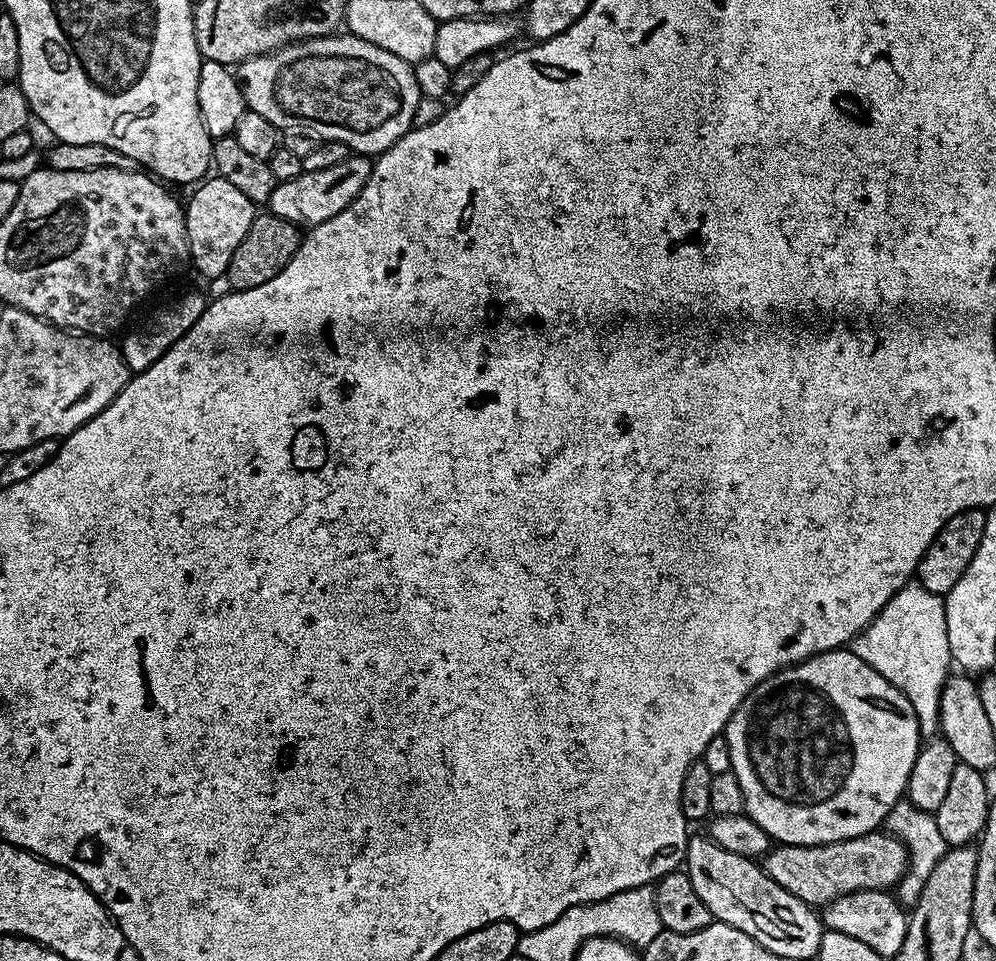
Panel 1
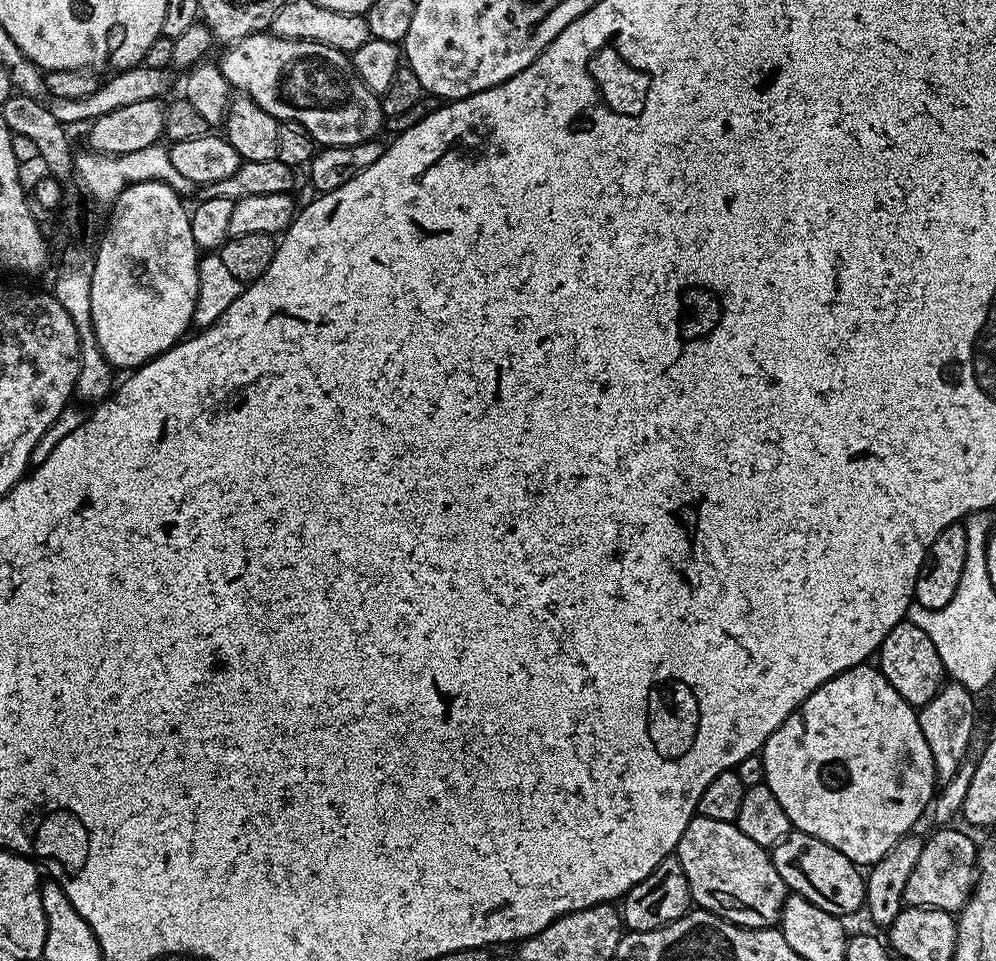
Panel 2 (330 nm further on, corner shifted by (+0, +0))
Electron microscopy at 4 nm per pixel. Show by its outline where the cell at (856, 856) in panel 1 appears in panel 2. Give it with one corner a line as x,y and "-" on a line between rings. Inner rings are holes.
940,826
936,833
924,841
924,849
918,857
918,866
914,866
914,874
910,874
910,882
906,882
904,903
909,908
933,908
953,914
964,907
972,888
976,884
976,853
978,844
956,826

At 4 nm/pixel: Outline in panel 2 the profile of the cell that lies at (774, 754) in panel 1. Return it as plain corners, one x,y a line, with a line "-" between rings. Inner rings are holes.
859,664
818,686
770,734
762,749
764,783
774,790
793,829
822,838
858,866
878,863
902,836
909,835
938,792
934,758
930,758
917,709
890,686
879,667
870,665

